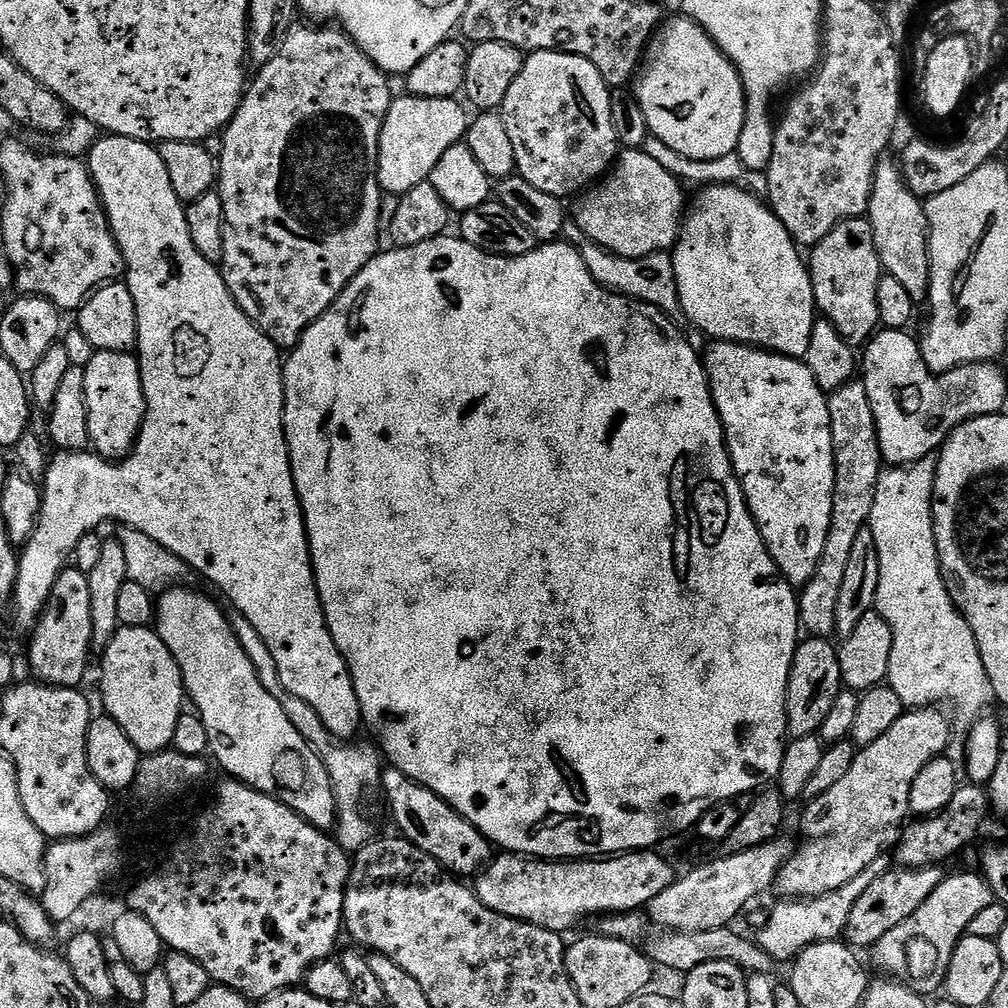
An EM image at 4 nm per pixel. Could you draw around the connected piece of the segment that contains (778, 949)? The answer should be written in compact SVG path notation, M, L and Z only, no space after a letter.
M881 858L870 862L858 878L850 878L846 886L842 886L833 892L827 892L825 896L805 899L803 902L780 902L776 909L768 916L758 936L758 943L764 948L766 954L773 957L776 962L782 960L791 961L793 957L804 951L809 944L815 944L821 940L840 940L844 934L844 928L850 918L850 910L854 910L854 902L862 898L862 893L873 884L882 874L890 871L887 859Z

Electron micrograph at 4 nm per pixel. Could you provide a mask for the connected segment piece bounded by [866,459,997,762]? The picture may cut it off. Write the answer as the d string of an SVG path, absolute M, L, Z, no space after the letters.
M931 459L918 460L907 466L892 466L881 471L878 486L874 490L874 506L866 527L874 534L874 546L878 546L878 594L875 611L890 626L894 634L894 646L890 650L887 687L902 698L905 709L935 708L943 706L950 711L950 723L955 734L948 740L947 757L957 762L963 761L968 745L968 731L981 719L982 709L988 709L997 703L994 686L982 666L982 654L974 638L974 630L950 598L947 586L940 570L940 555L934 538L934 518L932 517L932 495L936 465Z

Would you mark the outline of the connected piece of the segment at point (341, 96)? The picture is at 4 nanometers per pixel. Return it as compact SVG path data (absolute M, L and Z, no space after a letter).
M297 23L295 26L287 29L283 33L282 39L279 41L274 58L270 58L259 69L260 72L255 73L254 79L247 87L244 103L236 112L236 117L229 122L228 127L223 129L224 149L218 152L218 191L222 198L222 206L224 207L224 258L222 261L222 271L224 281L230 290L230 294L234 298L234 302L238 302L238 306L248 317L258 326L258 330L262 330L262 334L266 334L266 338L270 338L281 349L291 350L296 347L296 343L300 341L300 335L307 330L317 318L331 306L334 301L340 297L342 290L347 284L355 278L364 267L372 261L372 257L377 255L380 244L380 232L382 236L382 220L380 224L380 204L382 208L382 189L380 186L380 167L378 166L378 158L380 157L380 135L382 134L382 126L386 114L390 110L394 99L394 91L388 85L389 77L386 75L369 56L364 53L352 39L348 37L348 33L336 26L312 26L316 28L307 28L306 25Z

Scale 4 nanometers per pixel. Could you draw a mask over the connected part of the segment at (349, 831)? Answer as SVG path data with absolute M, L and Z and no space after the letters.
M285 695L282 703L284 713L290 718L290 722L302 734L302 738L306 738L309 744L316 749L330 774L330 782L336 799L336 823L334 825L336 843L342 846L344 852L359 853L367 848L374 839L372 820L368 817L367 810L364 809L364 795L367 794L368 783L371 782L372 775L376 772L377 753L375 751L372 753L368 748L359 748L358 745L352 744L356 742L336 739L326 730L322 718L318 718L318 714L314 714L314 710L310 710L310 706L306 702Z

